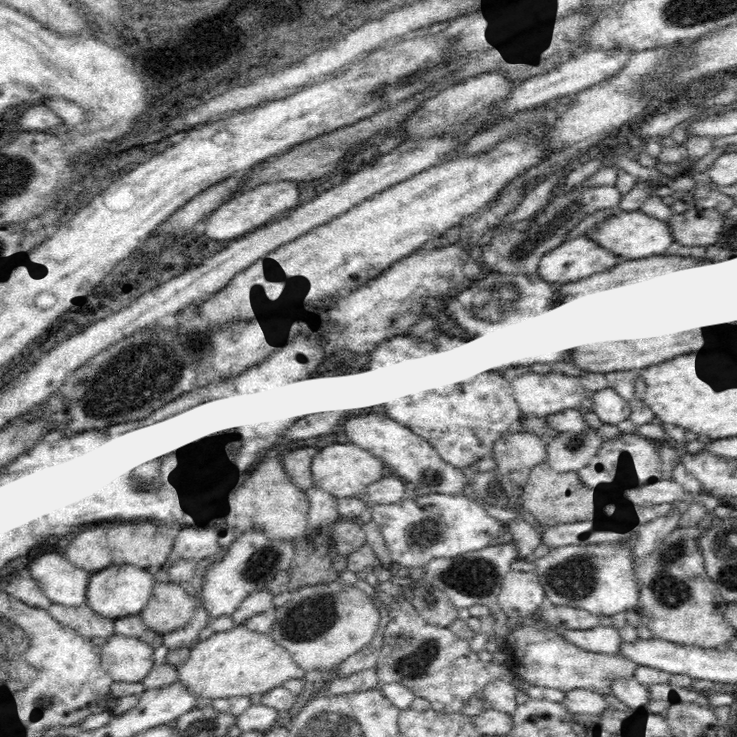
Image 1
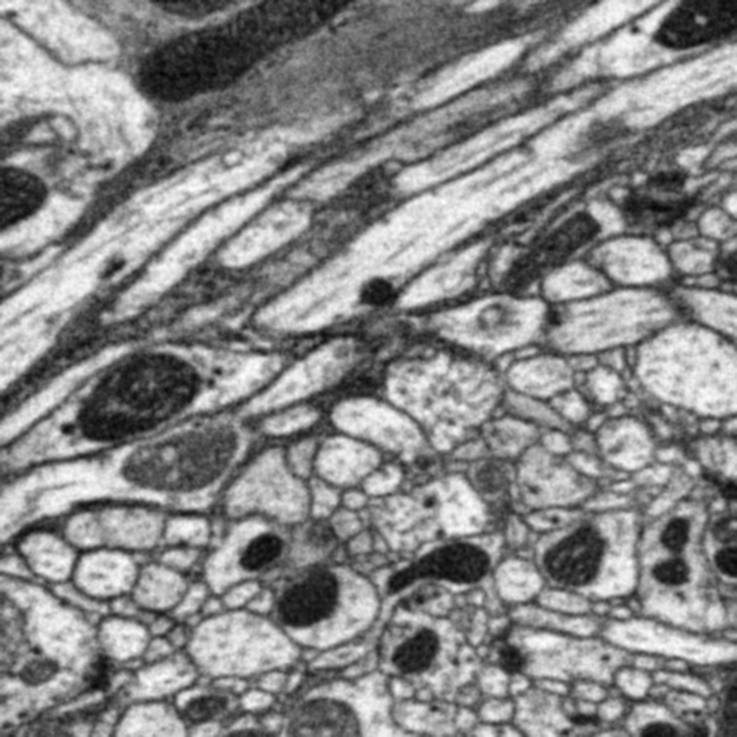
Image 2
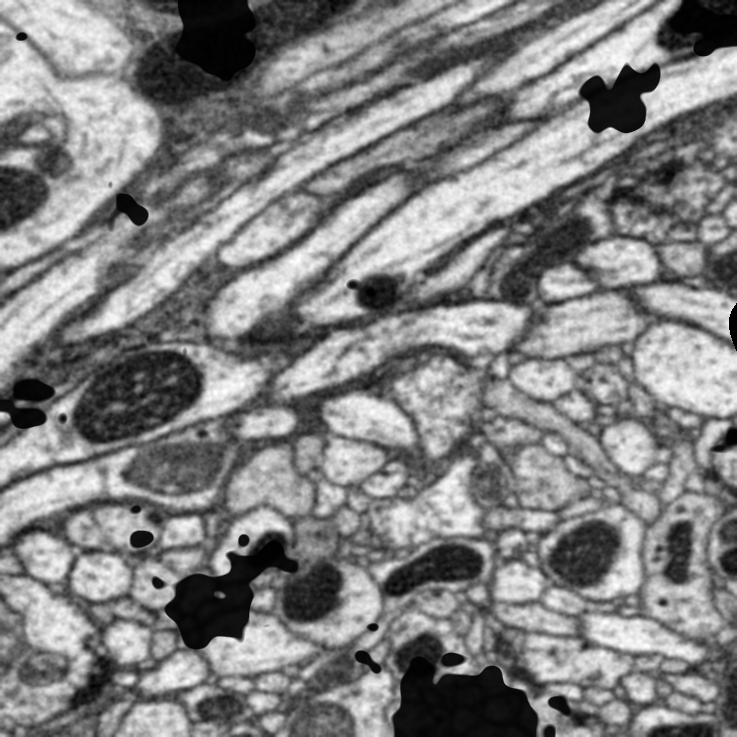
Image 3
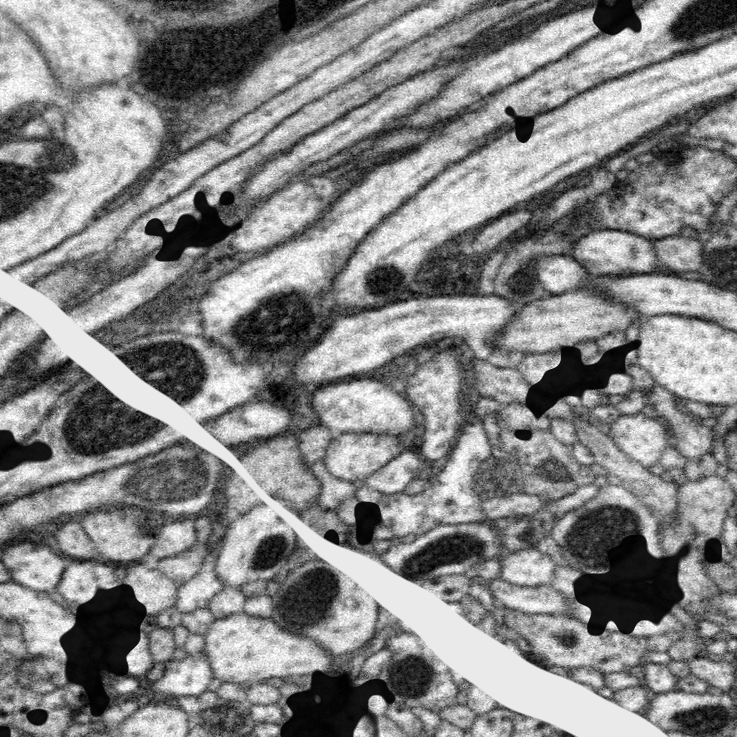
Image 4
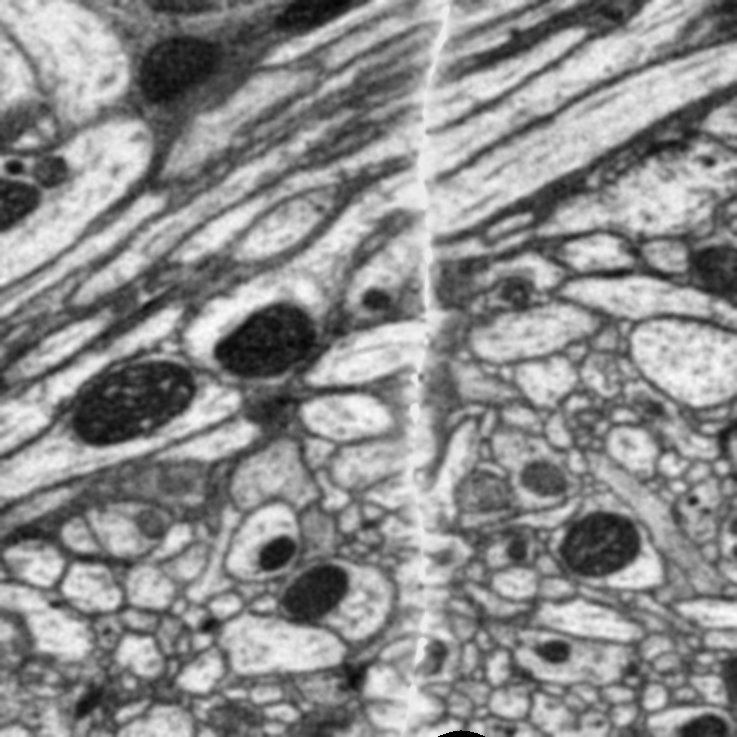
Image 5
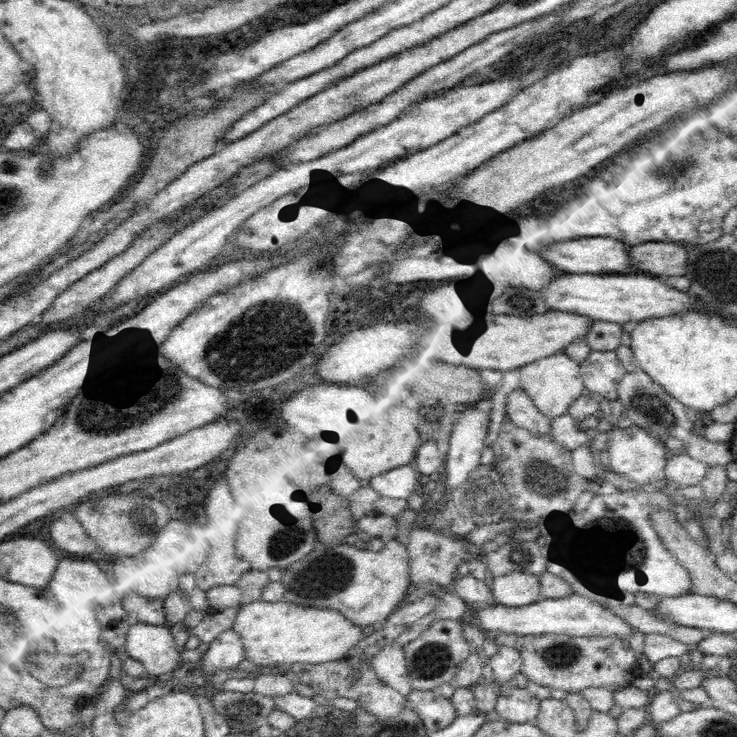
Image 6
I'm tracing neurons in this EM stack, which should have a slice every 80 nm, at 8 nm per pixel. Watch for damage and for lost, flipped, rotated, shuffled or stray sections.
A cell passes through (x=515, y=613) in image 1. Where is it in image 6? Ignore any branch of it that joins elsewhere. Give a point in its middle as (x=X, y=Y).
(x=520, y=589)

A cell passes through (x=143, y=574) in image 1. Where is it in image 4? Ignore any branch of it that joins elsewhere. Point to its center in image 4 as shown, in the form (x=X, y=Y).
(x=90, y=587)

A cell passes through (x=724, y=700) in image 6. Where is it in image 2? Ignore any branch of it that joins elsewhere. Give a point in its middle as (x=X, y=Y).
(x=696, y=683)

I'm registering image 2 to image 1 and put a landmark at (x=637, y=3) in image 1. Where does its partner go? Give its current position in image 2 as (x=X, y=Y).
(x=642, y=19)

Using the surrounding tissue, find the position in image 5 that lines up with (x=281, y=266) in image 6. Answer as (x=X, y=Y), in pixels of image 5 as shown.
(x=286, y=268)

